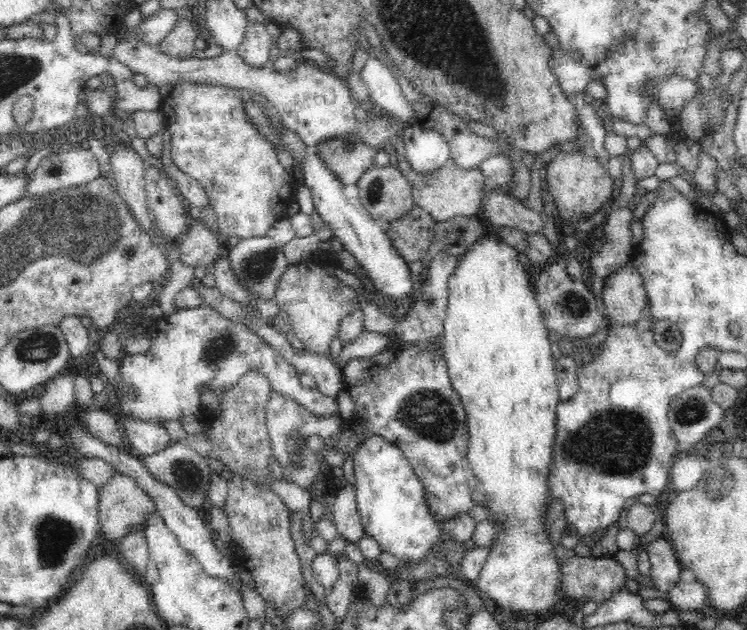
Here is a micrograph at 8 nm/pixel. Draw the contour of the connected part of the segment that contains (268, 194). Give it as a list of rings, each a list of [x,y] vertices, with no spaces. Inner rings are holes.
[[[180,82],[163,97],[161,114],[165,119],[165,130],[170,134],[170,156],[174,166],[184,174],[202,183],[217,216],[219,234],[229,236],[262,238],[296,200],[295,182],[281,165],[276,150],[262,132],[257,132],[254,121],[247,116],[243,96],[237,88],[221,87],[199,82]]]

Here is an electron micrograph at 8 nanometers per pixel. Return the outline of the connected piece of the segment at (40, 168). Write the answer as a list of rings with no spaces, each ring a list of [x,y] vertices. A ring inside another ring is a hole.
[[[72,144],[68,152],[52,152],[33,171],[27,184],[27,197],[45,197],[46,193],[86,184],[100,177],[100,164],[86,146]]]

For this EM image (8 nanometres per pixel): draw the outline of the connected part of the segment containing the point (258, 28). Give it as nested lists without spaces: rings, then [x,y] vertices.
[[[249,22],[244,40],[240,42],[236,54],[245,64],[255,68],[270,65],[270,51],[273,49],[272,38],[266,31],[266,24]]]

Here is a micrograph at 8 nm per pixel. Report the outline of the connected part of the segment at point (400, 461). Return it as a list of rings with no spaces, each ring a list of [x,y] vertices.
[[[380,435],[365,440],[353,456],[355,491],[360,524],[364,535],[378,541],[381,552],[389,552],[403,566],[426,560],[430,550],[441,538],[440,523],[428,510],[425,486],[416,477],[404,452]]]

